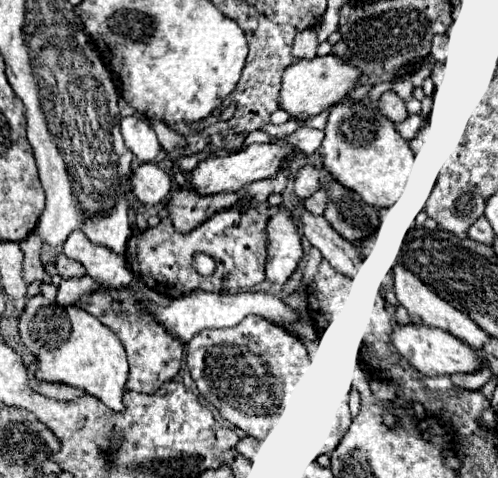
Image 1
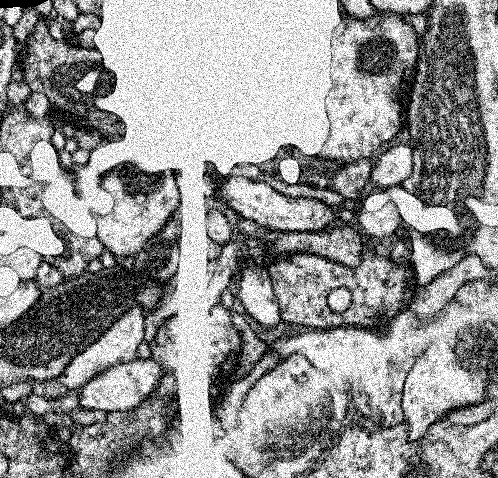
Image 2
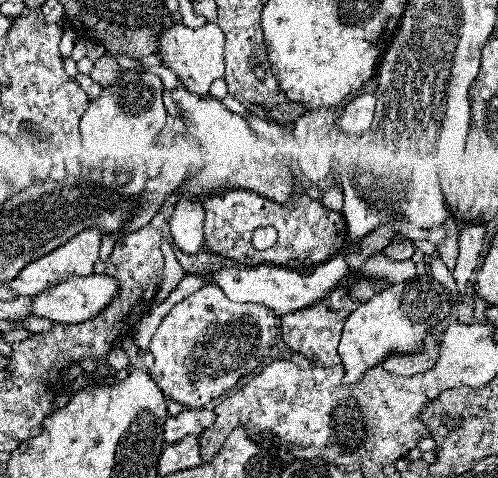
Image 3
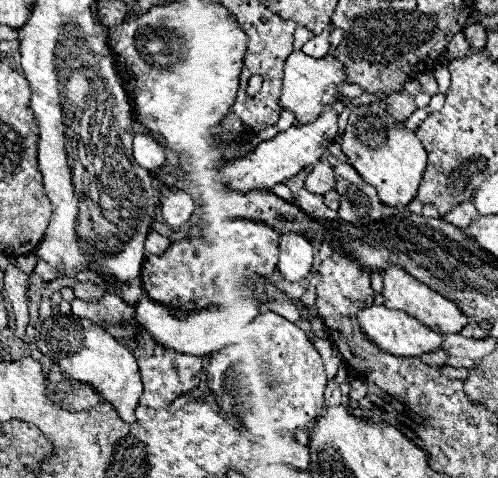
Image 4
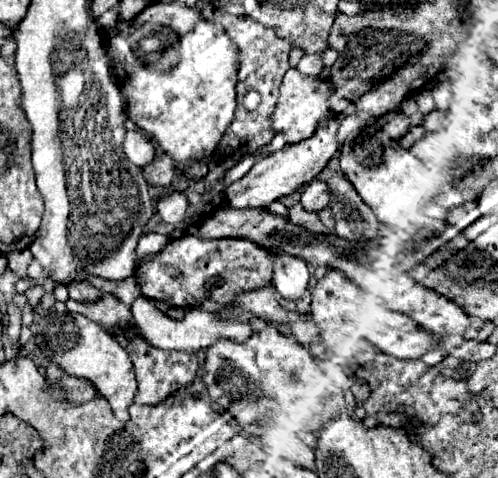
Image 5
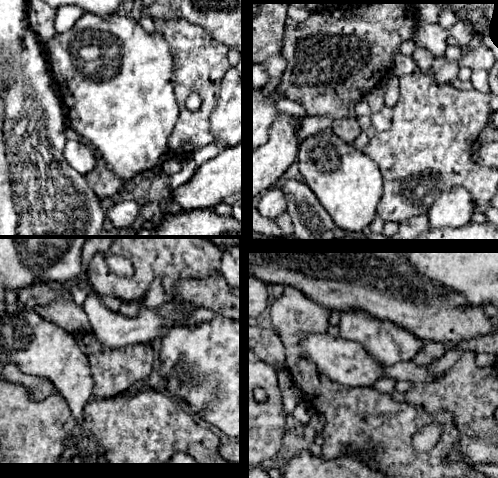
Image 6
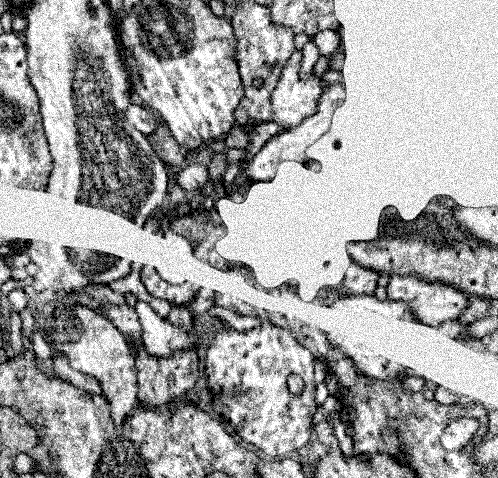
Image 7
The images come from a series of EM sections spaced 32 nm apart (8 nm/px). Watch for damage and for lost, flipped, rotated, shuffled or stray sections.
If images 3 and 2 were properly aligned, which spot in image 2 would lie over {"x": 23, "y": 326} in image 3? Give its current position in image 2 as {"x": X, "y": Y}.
{"x": 79, "y": 419}

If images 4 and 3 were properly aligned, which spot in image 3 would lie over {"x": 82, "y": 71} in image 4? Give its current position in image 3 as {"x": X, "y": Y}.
{"x": 431, "y": 34}

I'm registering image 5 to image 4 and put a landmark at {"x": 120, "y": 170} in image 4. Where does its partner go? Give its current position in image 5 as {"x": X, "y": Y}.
{"x": 115, "y": 168}

